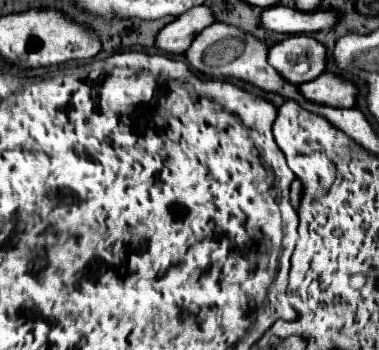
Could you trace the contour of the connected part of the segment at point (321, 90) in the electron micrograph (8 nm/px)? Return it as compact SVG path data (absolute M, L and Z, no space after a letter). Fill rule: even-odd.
M323 72L319 78L301 84L305 98L327 104L333 108L353 108L357 98L357 86L351 80L345 80L333 72Z

